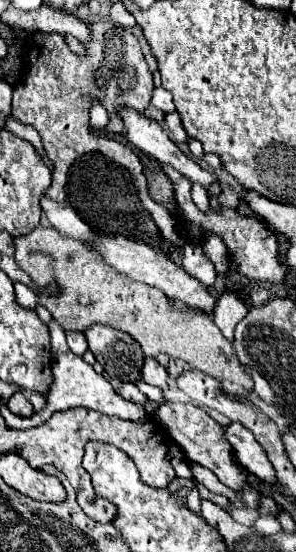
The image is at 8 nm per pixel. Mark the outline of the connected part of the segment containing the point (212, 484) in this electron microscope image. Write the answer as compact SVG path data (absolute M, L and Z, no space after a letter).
M190 462L189 467L195 479L212 493L223 495L228 499L236 499L238 497L238 493L236 491L233 491L223 485L216 475L206 467L194 462Z

